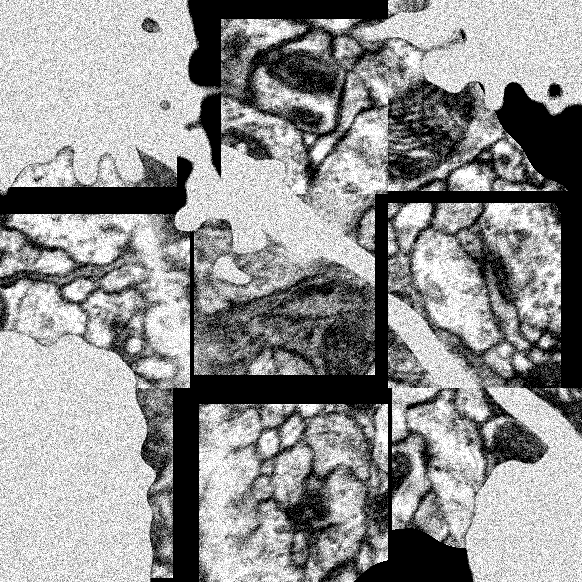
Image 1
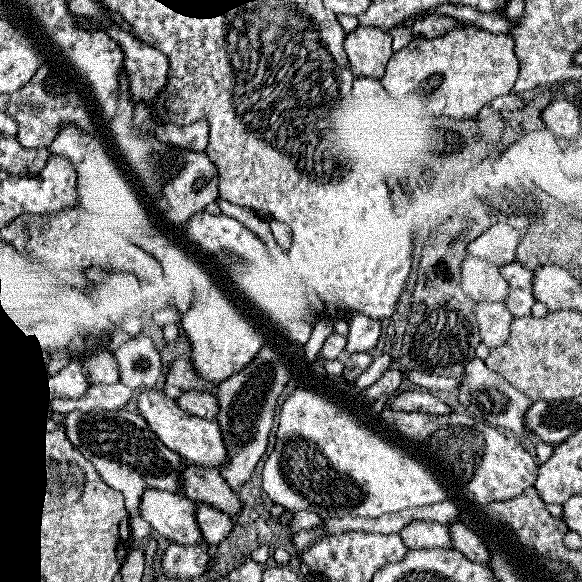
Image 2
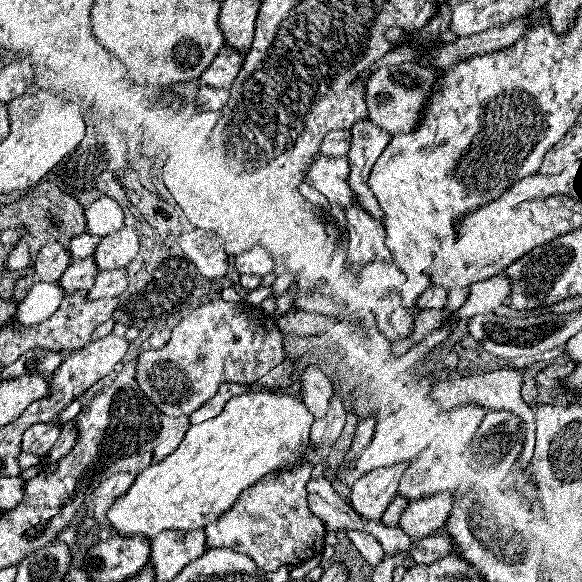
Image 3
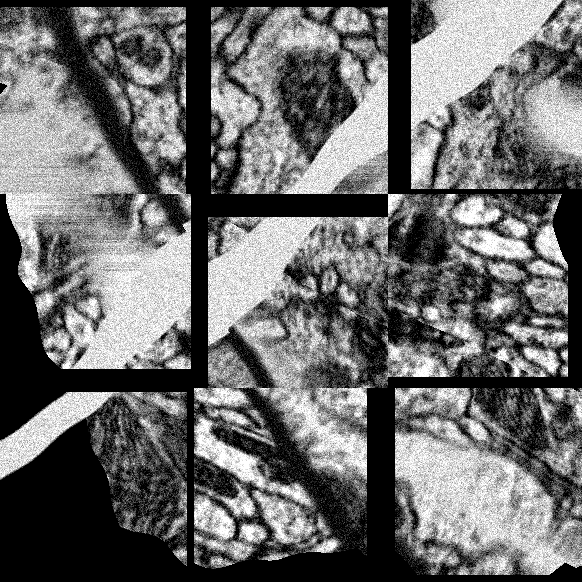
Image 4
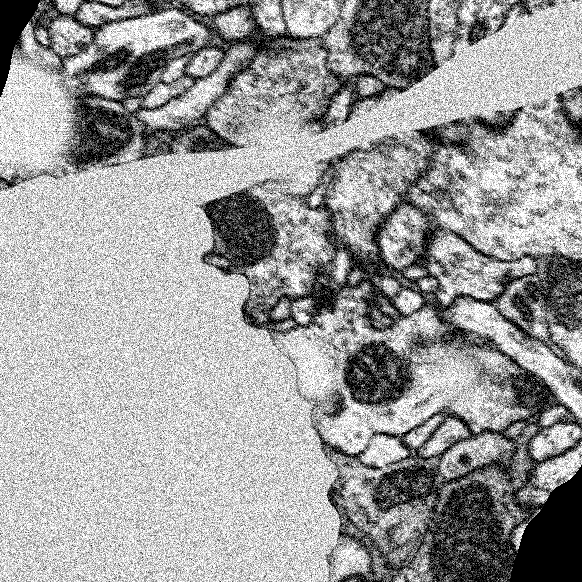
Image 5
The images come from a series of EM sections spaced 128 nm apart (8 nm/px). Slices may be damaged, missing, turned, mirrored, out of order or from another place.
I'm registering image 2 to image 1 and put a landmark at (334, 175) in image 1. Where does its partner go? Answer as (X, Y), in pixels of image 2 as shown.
(252, 191)

